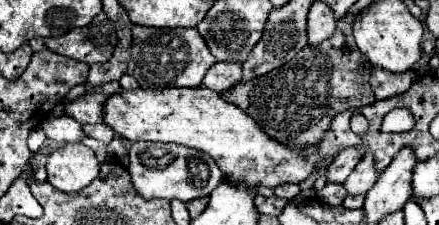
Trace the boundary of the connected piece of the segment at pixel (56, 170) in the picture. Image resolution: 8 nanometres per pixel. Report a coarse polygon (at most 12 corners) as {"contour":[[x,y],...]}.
{"contour":[[64,144],[46,164],[62,192],[86,188],[100,172],[84,144]]}

